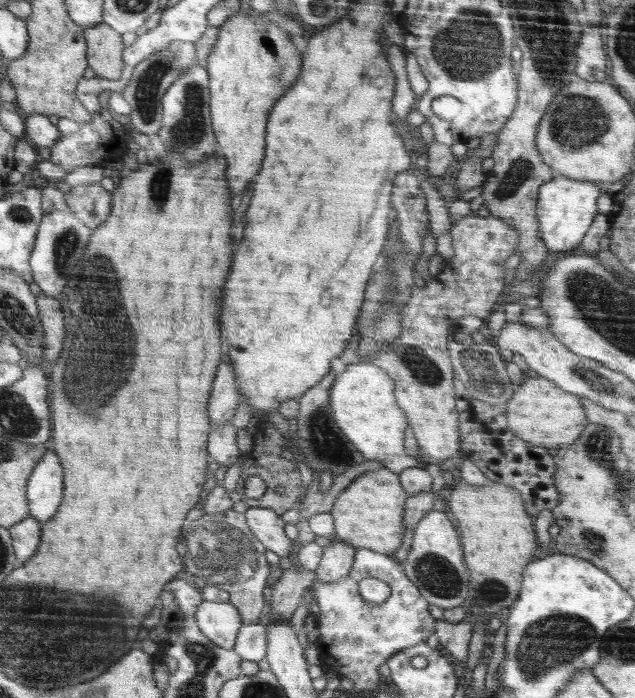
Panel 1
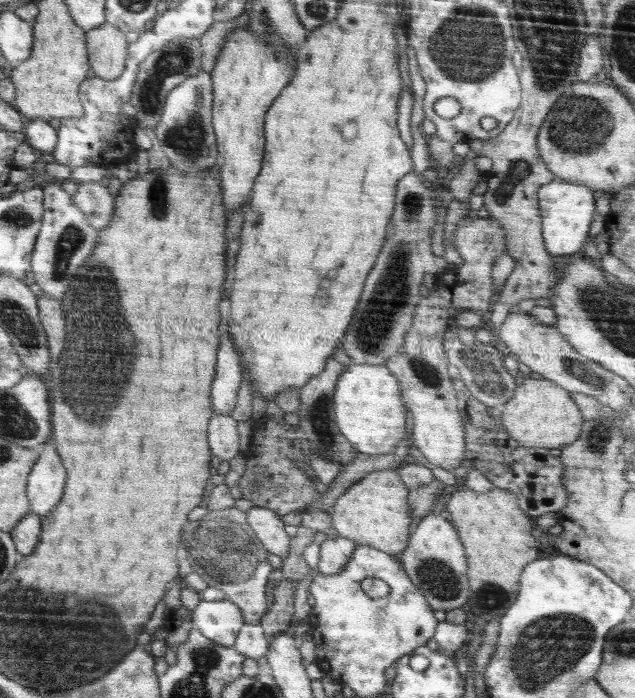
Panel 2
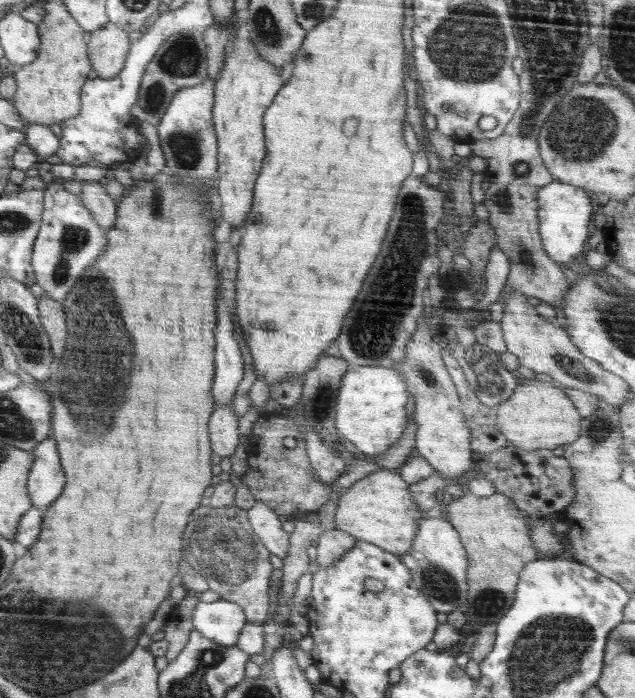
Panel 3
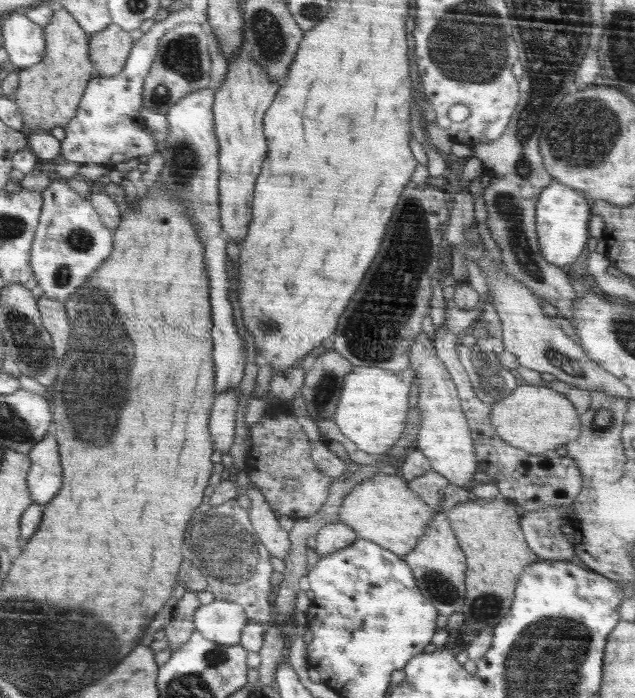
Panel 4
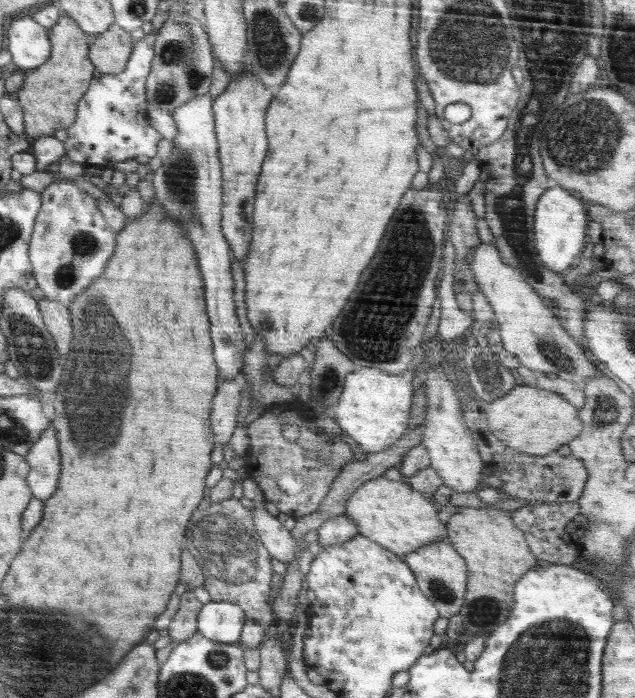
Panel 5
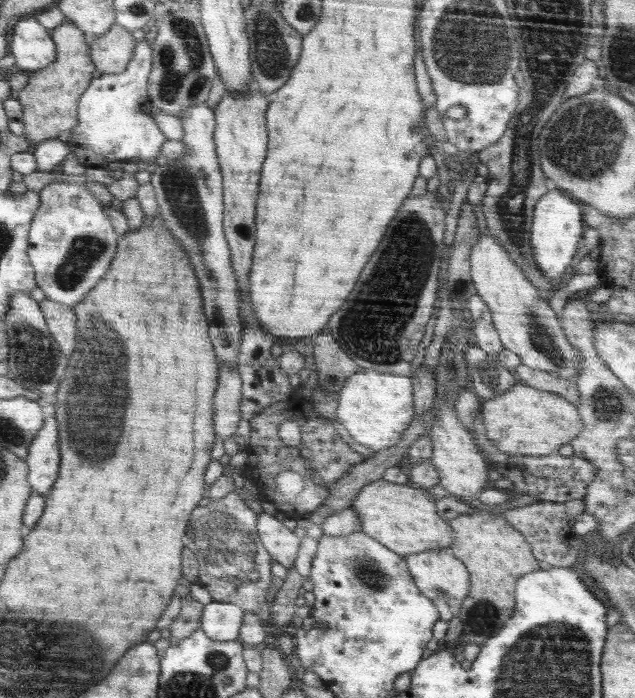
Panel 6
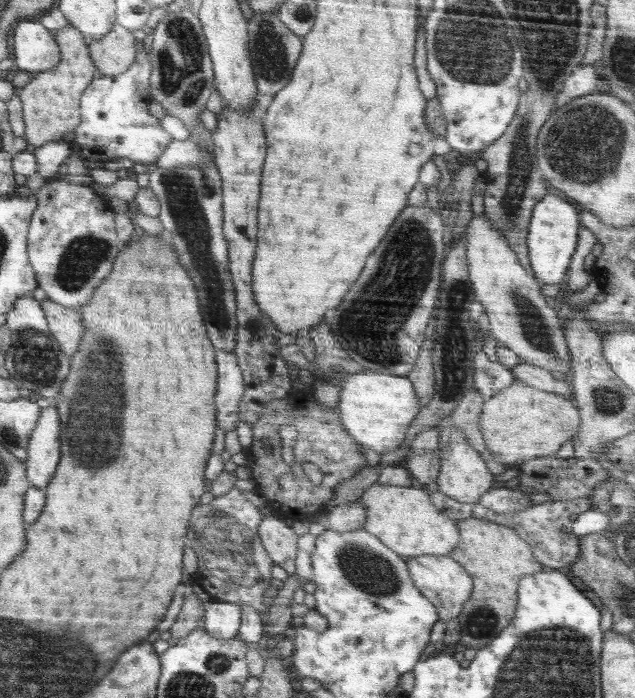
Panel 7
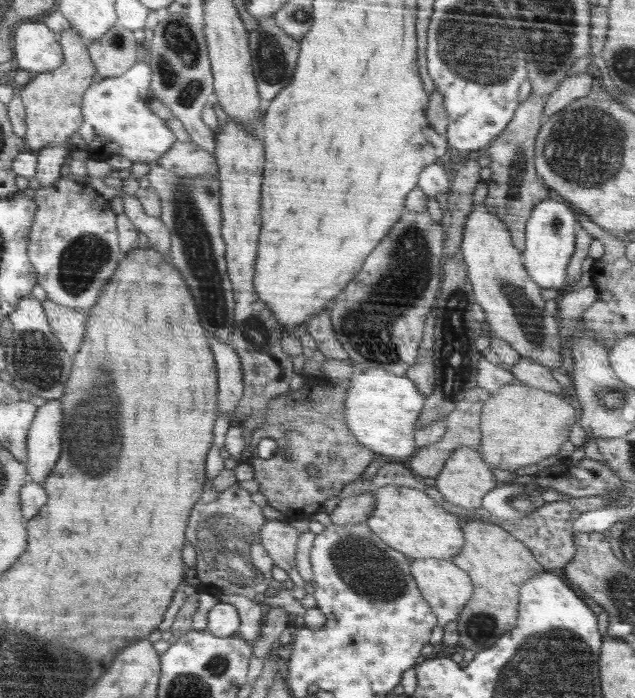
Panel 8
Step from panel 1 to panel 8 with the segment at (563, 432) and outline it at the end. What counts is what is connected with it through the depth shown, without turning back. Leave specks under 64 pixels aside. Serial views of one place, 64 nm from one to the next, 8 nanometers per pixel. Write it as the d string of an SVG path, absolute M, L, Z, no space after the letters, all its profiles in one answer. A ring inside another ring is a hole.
M516 378L509 385L497 390L485 401L481 410L481 444L476 451L491 468L516 471L537 464L556 454L568 440L572 424L576 424L576 410L562 400L561 394L528 386Z

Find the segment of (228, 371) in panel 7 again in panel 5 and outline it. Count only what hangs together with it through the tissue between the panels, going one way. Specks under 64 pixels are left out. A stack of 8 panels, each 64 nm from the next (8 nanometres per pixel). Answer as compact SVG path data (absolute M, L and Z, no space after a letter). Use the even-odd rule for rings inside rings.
M219 378L219 393L216 394L214 408L212 409L212 430L215 431L216 442L226 446L232 438L236 428L238 406L242 400L242 382L236 379Z

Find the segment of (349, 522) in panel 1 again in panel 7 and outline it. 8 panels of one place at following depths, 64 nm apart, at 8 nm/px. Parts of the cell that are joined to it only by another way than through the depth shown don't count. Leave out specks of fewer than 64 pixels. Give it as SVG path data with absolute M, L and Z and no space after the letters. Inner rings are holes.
M374 483L362 493L359 501L367 510L363 528L406 559L427 554L448 555L461 542L458 520L444 515L424 487Z

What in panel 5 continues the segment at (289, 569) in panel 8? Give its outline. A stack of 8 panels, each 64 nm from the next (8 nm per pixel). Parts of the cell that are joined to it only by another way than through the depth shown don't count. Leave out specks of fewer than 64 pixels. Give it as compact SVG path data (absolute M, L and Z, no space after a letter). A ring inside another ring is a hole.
M251 480L243 482L243 496L254 503L255 525L259 531L260 540L268 551L282 562L288 564L294 560L296 550L300 547L291 532L280 524L277 517L266 510L265 498L257 484Z

